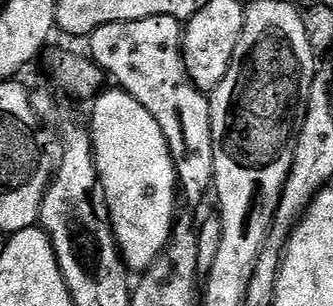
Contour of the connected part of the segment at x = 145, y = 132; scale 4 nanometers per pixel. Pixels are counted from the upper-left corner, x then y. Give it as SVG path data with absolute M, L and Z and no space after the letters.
M106 87L97 93L91 107L93 160L97 164L100 195L105 195L105 204L109 207L108 223L126 265L130 269L147 269L169 243L175 223L173 211L179 201L177 171L167 138L163 138L159 122L122 88Z

